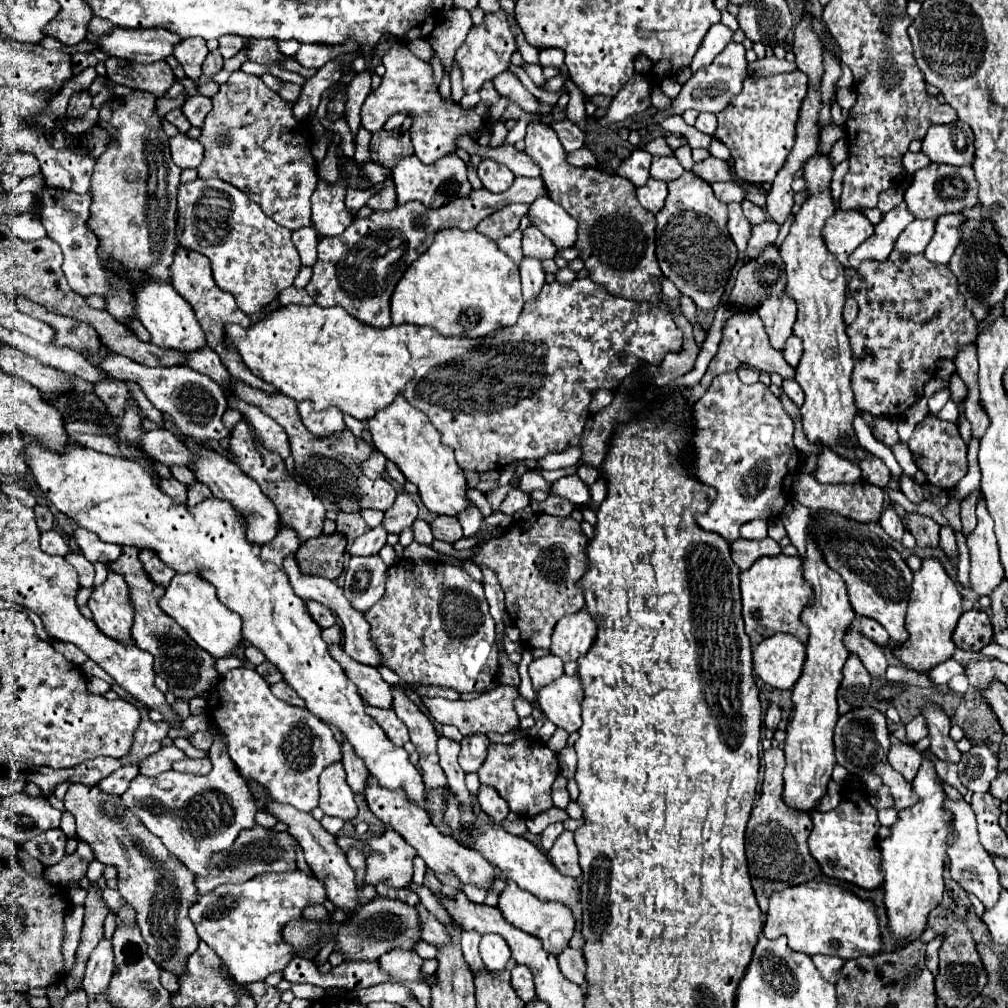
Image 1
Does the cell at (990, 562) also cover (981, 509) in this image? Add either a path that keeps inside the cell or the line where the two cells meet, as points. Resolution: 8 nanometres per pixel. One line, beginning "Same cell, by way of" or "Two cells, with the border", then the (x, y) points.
Same cell, by way of (990, 540)

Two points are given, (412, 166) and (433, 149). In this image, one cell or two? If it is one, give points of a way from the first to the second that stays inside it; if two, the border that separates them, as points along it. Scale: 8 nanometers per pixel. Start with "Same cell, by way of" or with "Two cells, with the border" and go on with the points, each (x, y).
Two cells, with the border (414, 154), (424, 165), (433, 165), (442, 157), (447, 157), (450, 153), (456, 152)

